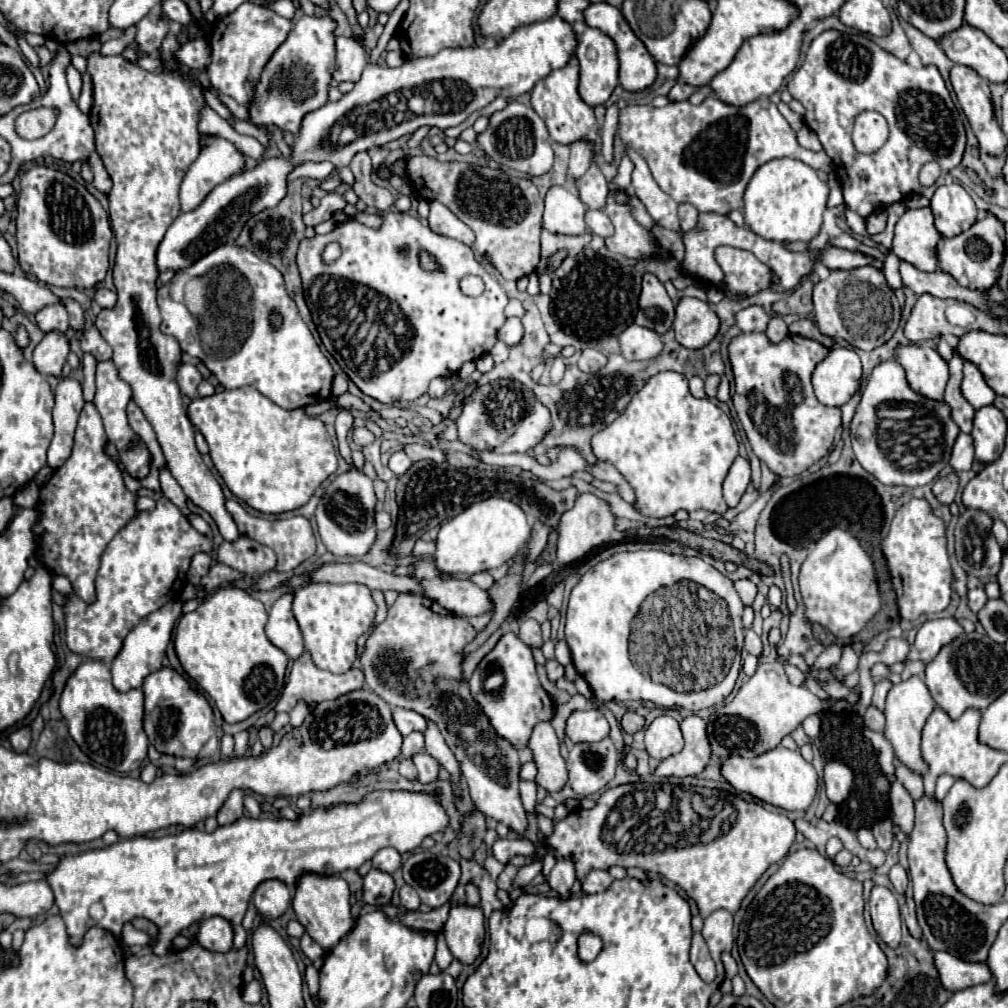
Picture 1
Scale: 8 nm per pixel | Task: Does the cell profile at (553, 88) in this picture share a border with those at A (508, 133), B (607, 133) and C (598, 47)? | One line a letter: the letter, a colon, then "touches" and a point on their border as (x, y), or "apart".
A: touches (542, 121)
B: touches (599, 134)
C: touches (577, 84)

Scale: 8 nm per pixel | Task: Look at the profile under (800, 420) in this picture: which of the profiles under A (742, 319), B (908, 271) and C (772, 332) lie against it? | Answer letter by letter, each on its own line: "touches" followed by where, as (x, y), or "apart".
A: touches (753, 332)
B: apart
C: touches (774, 342)

